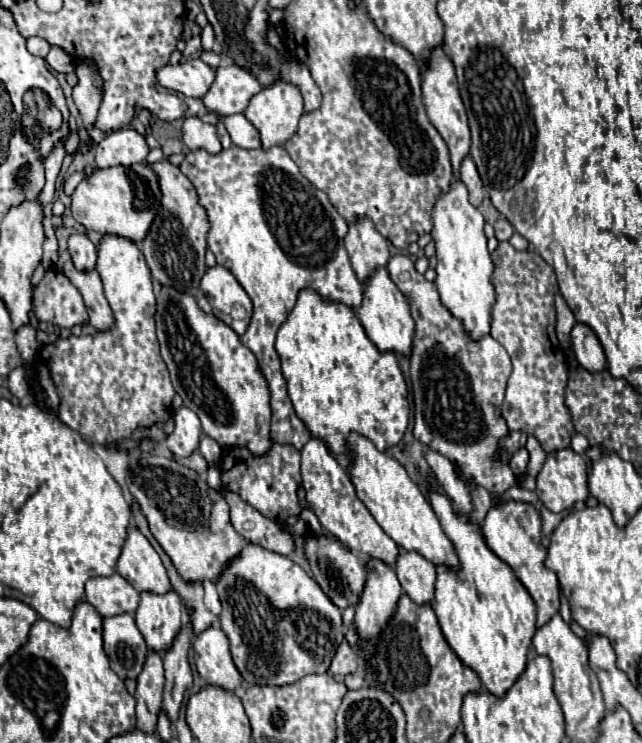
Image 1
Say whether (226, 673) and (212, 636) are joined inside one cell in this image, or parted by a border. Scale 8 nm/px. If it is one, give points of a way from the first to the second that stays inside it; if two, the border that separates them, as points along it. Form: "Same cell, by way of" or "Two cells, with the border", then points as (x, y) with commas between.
Same cell, by way of (222, 655)

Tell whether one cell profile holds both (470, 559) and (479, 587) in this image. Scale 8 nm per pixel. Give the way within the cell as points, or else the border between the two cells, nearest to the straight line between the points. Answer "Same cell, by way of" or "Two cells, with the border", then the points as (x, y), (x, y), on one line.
Same cell, by way of (480, 586)

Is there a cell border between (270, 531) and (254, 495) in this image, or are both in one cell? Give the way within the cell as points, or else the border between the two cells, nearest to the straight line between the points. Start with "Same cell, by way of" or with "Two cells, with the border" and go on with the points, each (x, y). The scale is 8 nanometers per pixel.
Two cells, with the border (223, 491), (238, 493), (238, 496), (241, 496), (243, 501), (257, 509), (261, 515), (273, 519), (273, 521), (278, 521), (282, 525)

